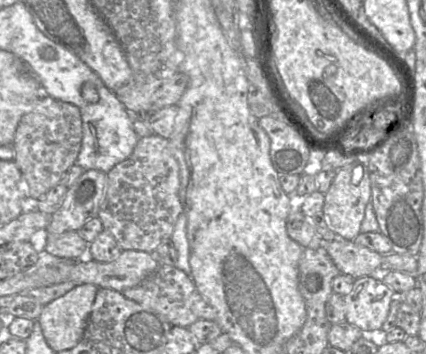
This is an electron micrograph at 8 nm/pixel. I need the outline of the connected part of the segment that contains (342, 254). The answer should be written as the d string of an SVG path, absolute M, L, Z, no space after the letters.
M336 238L324 242L324 247L341 274L357 279L363 276L376 278L376 273L380 272L383 255L354 241Z

